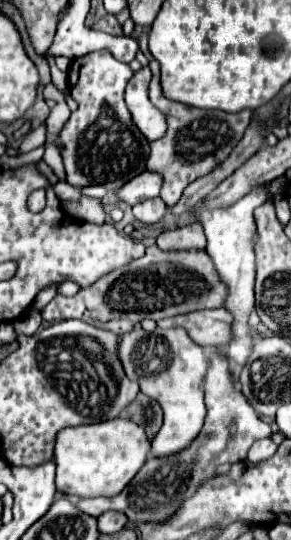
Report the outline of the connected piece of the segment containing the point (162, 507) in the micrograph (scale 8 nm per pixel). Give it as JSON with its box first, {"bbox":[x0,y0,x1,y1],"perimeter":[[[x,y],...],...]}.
{"bbox":[78,352,272,522],"perimeter":[[[216,352],[210,354],[210,368],[204,380],[204,394],[208,408],[206,422],[200,432],[200,438],[196,438],[196,444],[192,444],[188,452],[180,452],[180,456],[170,456],[168,460],[150,458],[118,496],[78,500],[78,510],[94,518],[104,514],[106,510],[118,510],[124,512],[130,518],[130,522],[164,520],[164,516],[172,516],[172,512],[176,512],[176,508],[188,496],[192,496],[192,492],[196,492],[196,484],[200,484],[200,480],[208,480],[208,476],[214,476],[214,468],[218,464],[246,460],[246,454],[256,440],[272,436],[270,424],[260,420],[256,410],[248,404],[248,400],[244,400],[242,392],[236,390],[236,386],[228,380],[228,364],[224,364],[224,360],[216,356]]]}

